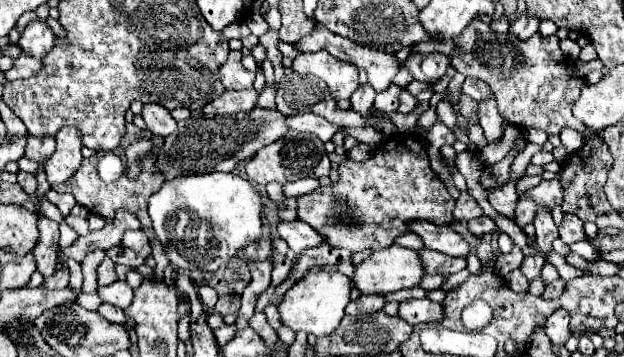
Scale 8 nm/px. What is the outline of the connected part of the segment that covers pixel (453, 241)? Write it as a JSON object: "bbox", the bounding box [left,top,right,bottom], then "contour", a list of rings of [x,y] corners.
{"bbox":[409,221,469,257],"contour":[[[409,221],[409,229],[417,233],[425,245],[425,249],[433,249],[451,257],[467,257],[469,245],[465,245],[463,237],[453,229],[439,227],[429,221]]]}

